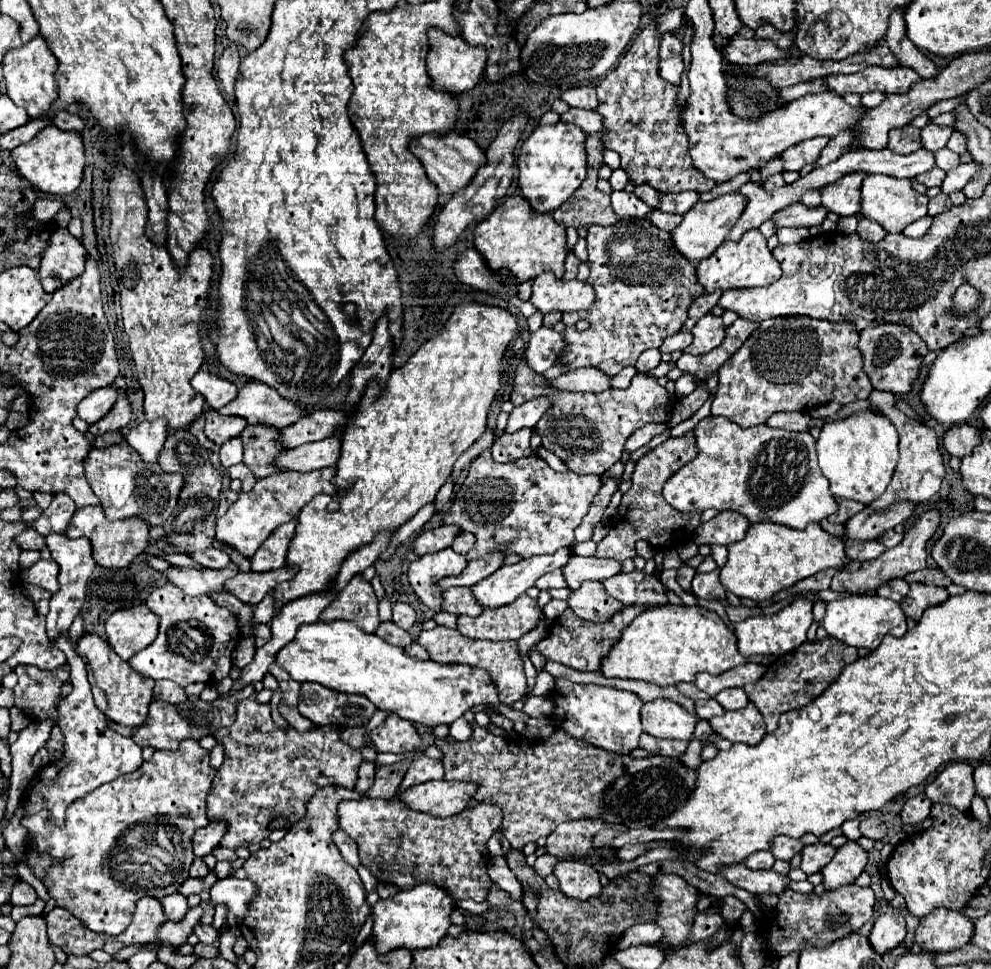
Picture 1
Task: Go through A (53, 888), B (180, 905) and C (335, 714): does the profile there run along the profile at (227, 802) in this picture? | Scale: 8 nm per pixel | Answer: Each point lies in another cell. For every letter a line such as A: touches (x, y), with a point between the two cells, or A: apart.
A: touches (206, 797)
B: apart
C: touches (330, 724)

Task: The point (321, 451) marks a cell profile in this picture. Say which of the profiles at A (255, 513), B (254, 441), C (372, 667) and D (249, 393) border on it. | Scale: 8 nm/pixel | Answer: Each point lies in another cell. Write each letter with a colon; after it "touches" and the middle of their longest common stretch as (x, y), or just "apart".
A: touches (307, 472)
B: touches (274, 460)
C: apart
D: apart

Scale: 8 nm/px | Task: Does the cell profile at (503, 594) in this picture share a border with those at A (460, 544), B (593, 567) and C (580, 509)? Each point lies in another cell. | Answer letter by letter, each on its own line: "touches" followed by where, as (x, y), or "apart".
A: apart
B: touches (567, 561)
C: touches (547, 553)

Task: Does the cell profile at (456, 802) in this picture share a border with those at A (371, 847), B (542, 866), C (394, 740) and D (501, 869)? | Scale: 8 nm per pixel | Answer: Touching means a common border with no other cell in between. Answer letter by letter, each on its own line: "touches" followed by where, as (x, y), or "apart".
A: touches (429, 813)
B: apart
C: apart
D: apart

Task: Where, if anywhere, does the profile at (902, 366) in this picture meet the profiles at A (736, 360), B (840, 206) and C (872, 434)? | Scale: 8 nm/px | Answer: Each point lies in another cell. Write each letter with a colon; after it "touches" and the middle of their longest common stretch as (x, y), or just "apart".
A: touches (862, 362)
B: apart
C: apart

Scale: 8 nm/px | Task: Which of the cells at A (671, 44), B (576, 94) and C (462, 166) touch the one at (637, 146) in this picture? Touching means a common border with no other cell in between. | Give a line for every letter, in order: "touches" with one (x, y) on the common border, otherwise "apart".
A: touches (658, 66)
B: touches (597, 97)
C: apart

